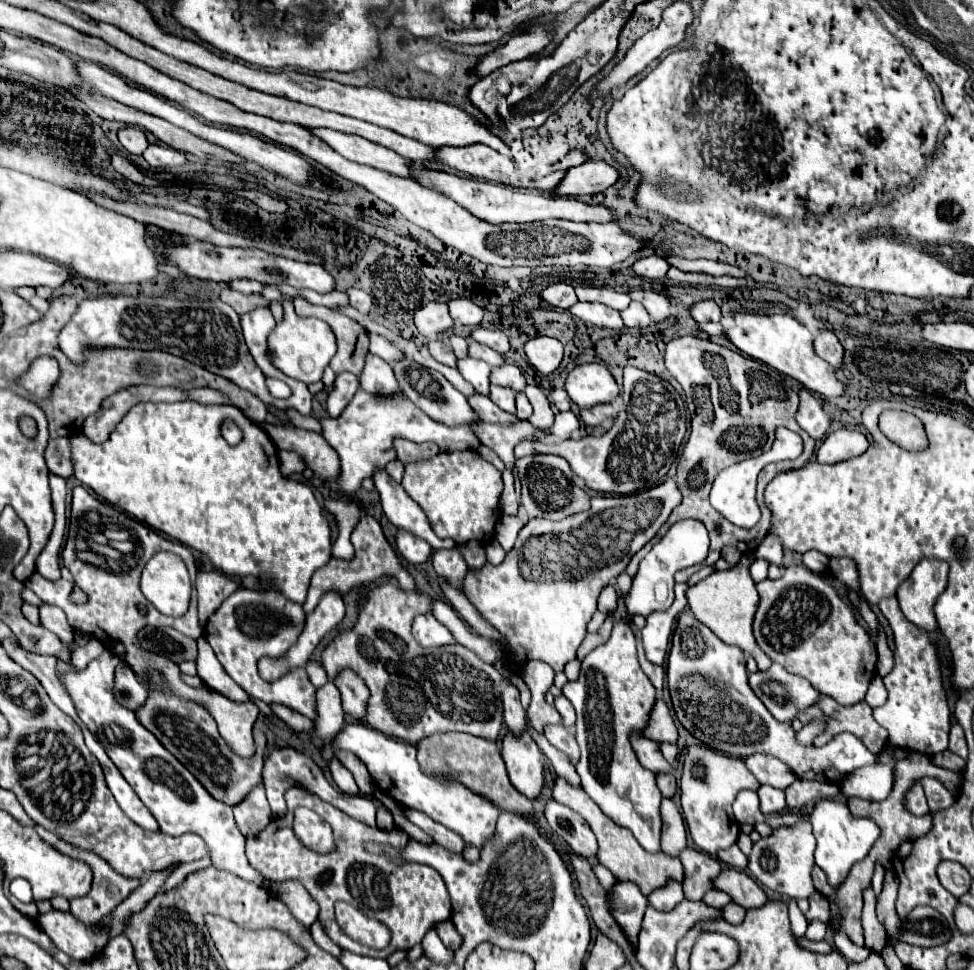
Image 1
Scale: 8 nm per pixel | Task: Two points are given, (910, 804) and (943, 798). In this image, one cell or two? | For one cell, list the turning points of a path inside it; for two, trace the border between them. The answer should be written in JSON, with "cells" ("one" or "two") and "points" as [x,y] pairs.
{"cells":"two","points":[[919,780],[924,788],[924,793],[926,799],[928,800],[930,812]]}

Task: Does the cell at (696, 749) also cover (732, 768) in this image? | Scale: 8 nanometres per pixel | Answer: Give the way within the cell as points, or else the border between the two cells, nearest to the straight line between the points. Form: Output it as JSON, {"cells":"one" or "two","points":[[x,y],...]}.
{"cells":"one","points":[[714,762]]}

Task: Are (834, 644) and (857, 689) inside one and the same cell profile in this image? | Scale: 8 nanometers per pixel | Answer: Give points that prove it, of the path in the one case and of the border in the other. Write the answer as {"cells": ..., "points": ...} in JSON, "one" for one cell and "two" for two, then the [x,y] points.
{"cells":"one","points":[[845,666]]}

